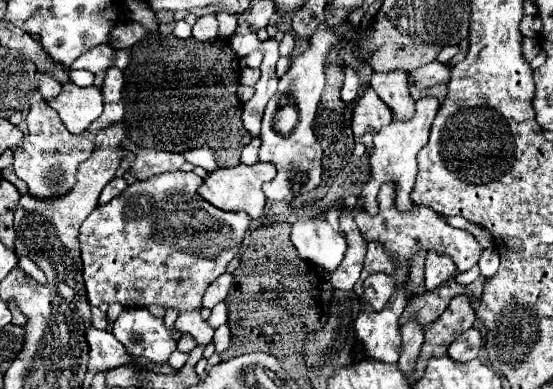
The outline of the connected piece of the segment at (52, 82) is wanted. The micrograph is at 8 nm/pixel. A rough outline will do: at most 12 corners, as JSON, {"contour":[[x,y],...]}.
{"contour":[[48,75],[40,79],[42,99],[52,99],[62,85]]}

